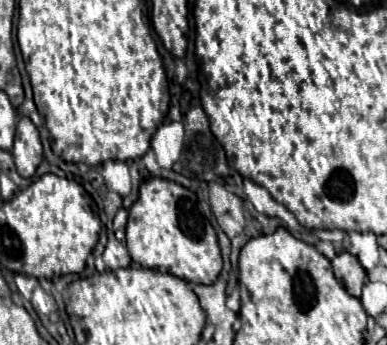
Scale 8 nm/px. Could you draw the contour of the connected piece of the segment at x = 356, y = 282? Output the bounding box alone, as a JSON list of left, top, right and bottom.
[331,251,365,297]

